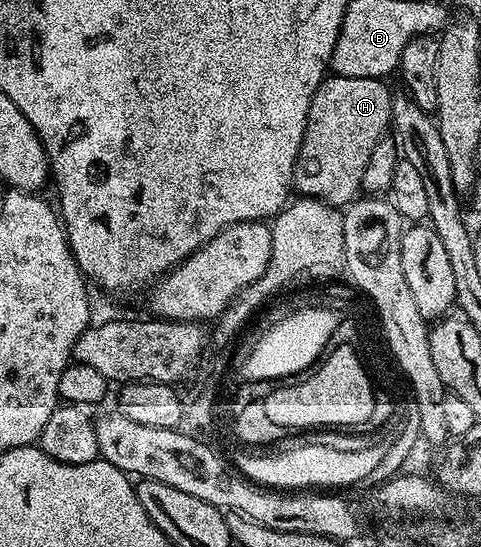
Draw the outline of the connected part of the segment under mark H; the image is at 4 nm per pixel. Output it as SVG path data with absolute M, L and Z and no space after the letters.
M327 75L316 90L316 94L312 94L310 113L294 167L292 188L295 193L306 198L321 200L323 204L331 206L345 206L359 195L364 178L364 166L368 166L372 146L376 146L376 142L384 138L392 124L390 119L392 91L390 92L386 83L385 79Z

